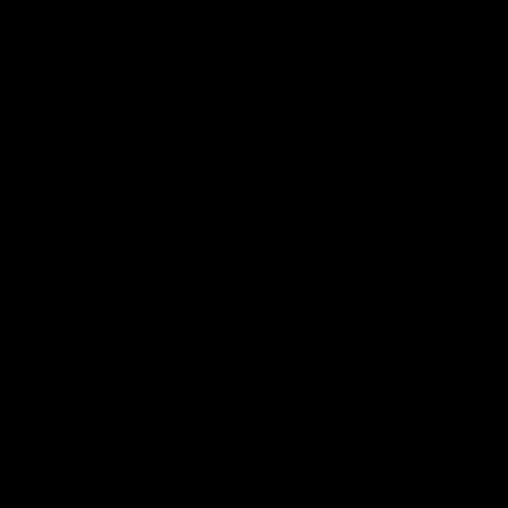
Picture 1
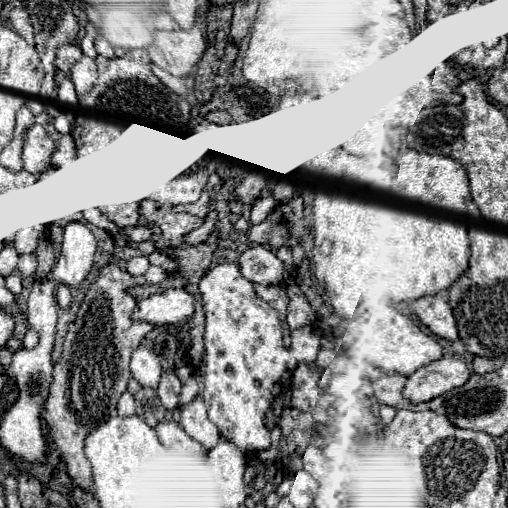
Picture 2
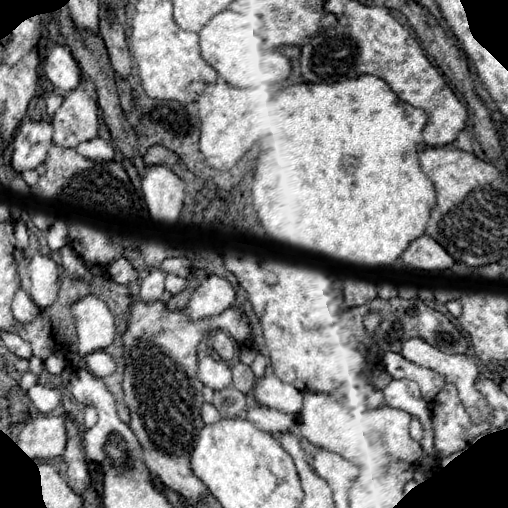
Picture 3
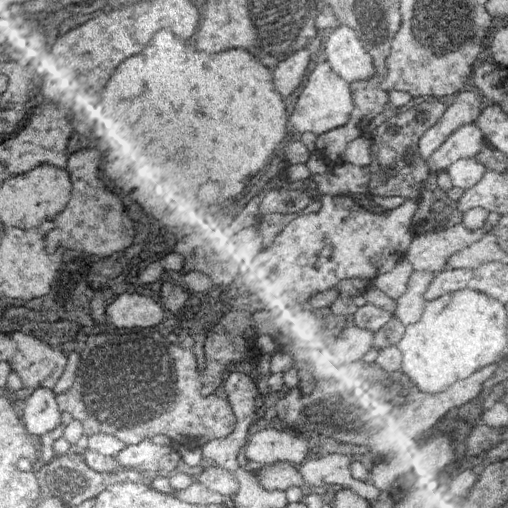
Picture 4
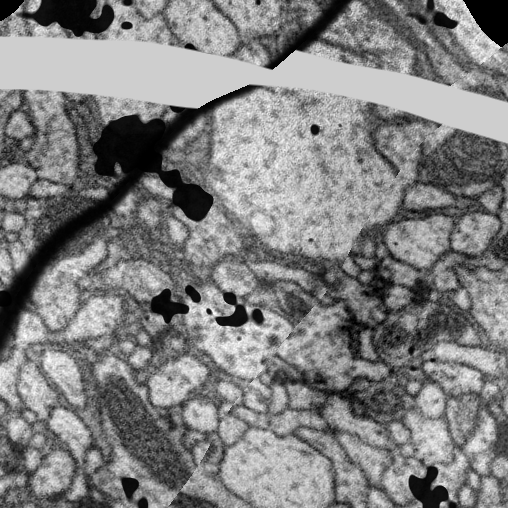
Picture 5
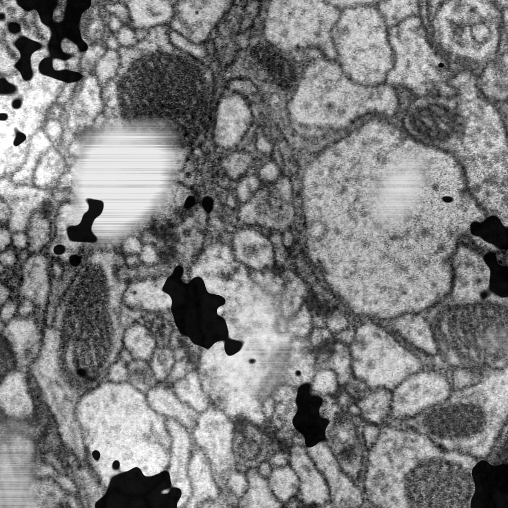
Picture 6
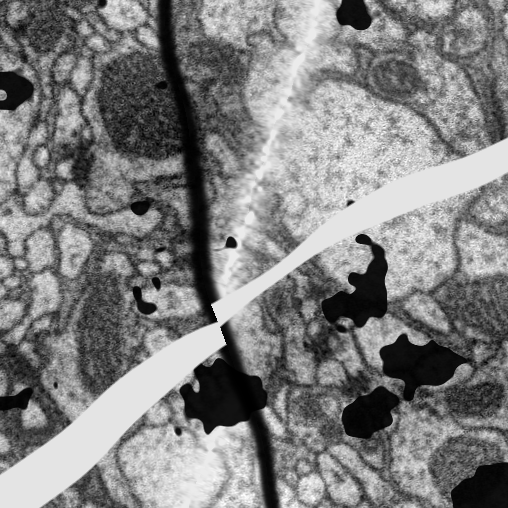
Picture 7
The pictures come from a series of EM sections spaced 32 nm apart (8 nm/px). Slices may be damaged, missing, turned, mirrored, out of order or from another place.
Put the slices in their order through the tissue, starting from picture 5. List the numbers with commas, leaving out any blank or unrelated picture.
5, 7, 4, 6, 2, 3

